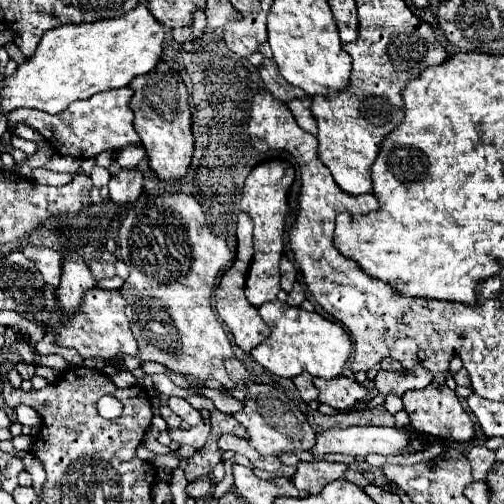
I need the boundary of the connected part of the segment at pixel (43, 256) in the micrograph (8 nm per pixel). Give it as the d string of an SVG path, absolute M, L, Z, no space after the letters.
M34 245L20 247L20 251L36 265L36 269L42 273L46 283L58 287L62 275L62 255L58 251L46 247L34 247Z

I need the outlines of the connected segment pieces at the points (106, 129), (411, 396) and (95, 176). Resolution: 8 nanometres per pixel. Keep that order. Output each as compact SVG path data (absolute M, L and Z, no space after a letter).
M124 87L118 91L94 95L88 101L78 101L56 115L48 115L48 113L36 111L36 109L20 109L20 111L12 111L6 115L8 127L10 127L10 131L14 131L14 127L18 123L24 123L24 125L32 127L34 131L38 131L56 153L78 157L78 159L88 159L88 157L96 157L108 149L118 151L126 145L140 143L140 139L132 127L132 111L128 107L130 97L132 97L132 91L128 87Z
M428 385L420 391L406 391L404 397L404 411L410 417L410 425L430 437L444 437L452 441L470 441L474 437L474 421L462 409L456 393L448 385Z
M94 165L92 171L90 171L90 179L94 183L94 187L104 187L108 181L110 181L110 173L106 167L100 167L100 165Z

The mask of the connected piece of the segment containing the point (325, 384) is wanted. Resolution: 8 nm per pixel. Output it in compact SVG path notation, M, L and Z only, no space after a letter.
M338 377L338 379L314 379L314 385L318 389L318 401L326 403L330 407L336 407L340 411L348 411L354 403L362 401L368 393L368 389L348 377Z

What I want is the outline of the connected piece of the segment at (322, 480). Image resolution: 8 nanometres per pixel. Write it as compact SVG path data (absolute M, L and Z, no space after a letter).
M300 461L296 467L294 483L298 489L304 489L308 493L318 493L332 479L342 479L346 469L348 469L346 463L330 463L330 461L304 463Z

